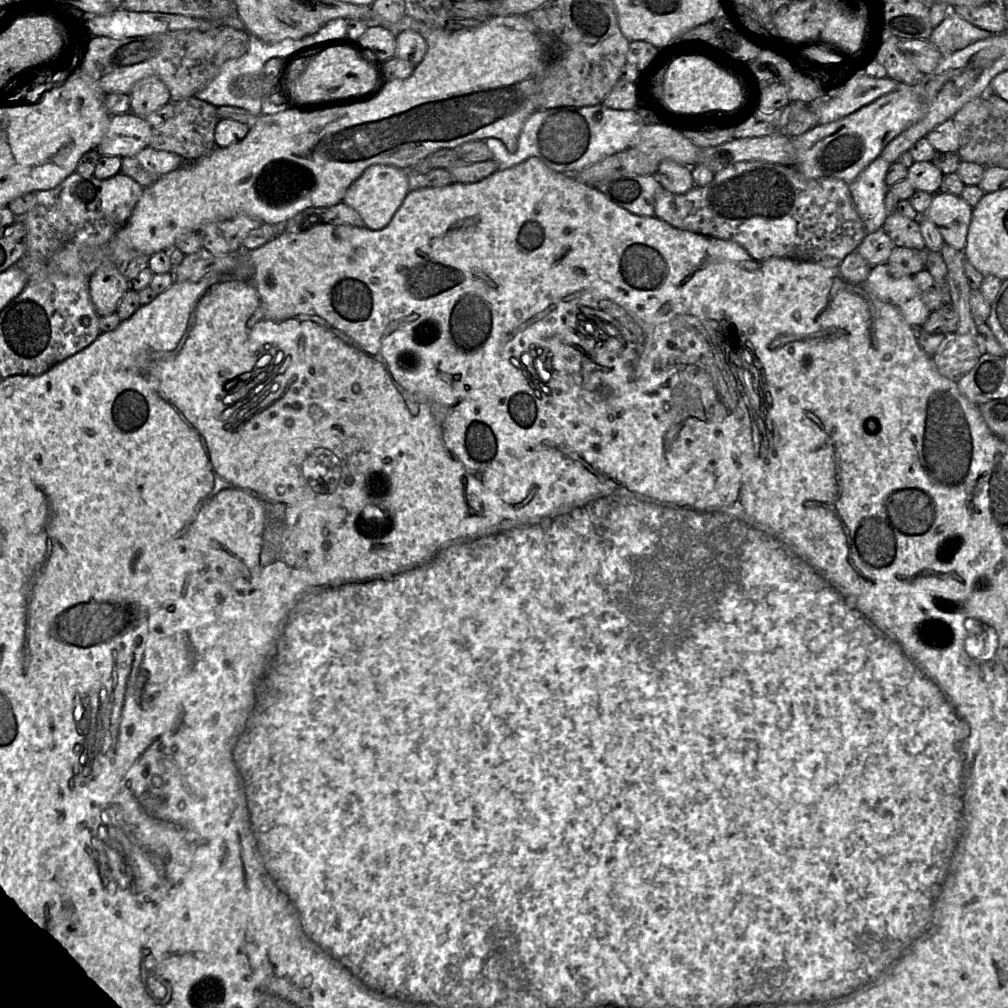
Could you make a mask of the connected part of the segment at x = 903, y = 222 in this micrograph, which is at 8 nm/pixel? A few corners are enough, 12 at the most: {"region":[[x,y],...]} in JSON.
{"region":[[894,211],[882,229],[895,246],[926,249],[918,219]]}

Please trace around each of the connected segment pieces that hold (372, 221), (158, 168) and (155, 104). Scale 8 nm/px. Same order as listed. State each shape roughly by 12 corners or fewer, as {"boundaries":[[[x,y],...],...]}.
{"boundaries":[[[366,168],[343,202],[365,227],[387,226],[409,192],[407,171]],[[146,147],[122,158],[121,173],[146,188],[182,163]],[[157,77],[130,91],[130,112],[145,117],[170,102]]]}

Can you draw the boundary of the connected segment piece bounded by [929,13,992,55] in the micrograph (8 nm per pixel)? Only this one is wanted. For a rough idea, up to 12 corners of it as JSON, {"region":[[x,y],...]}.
{"region":[[954,13],[929,40],[947,55],[990,36]]}

